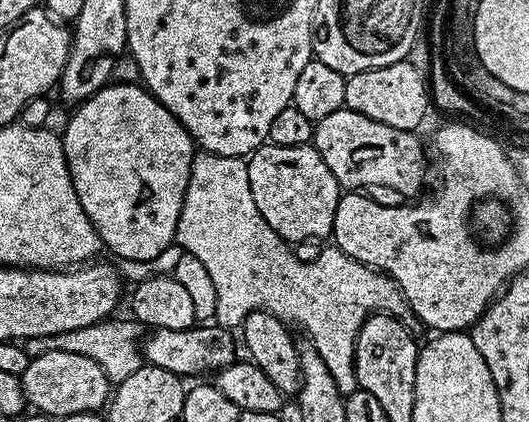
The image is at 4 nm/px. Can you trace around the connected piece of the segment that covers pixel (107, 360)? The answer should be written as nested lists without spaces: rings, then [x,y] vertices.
[[[109,318],[103,322],[89,325],[87,328],[54,333],[52,336],[23,338],[20,345],[24,354],[31,359],[50,351],[73,352],[79,353],[80,356],[87,356],[88,359],[96,360],[96,364],[100,364],[112,384],[117,384],[126,380],[128,376],[144,365],[140,345],[144,328],[141,323],[135,322],[132,318],[116,319]]]

